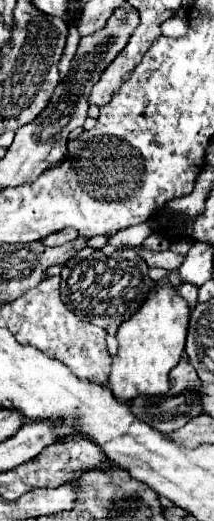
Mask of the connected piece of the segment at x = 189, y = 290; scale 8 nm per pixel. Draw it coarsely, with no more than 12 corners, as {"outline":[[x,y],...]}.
{"outline":[[179,285],[179,295],[189,303],[197,305],[197,287]]}

